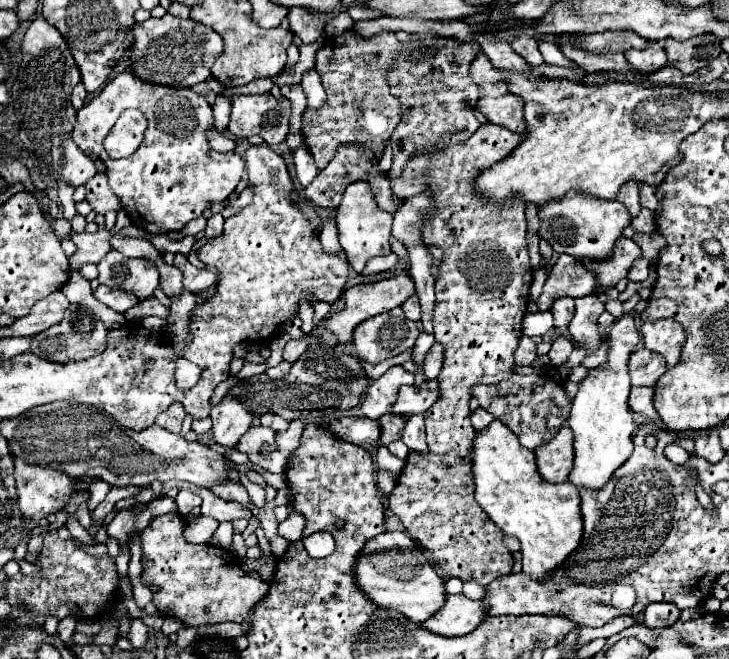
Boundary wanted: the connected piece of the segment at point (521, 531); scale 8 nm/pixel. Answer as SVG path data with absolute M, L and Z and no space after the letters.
M494 419L486 429L476 431L470 449L472 473L476 483L476 501L488 517L504 531L522 543L522 571L538 581L556 569L580 543L582 515L580 495L568 483L544 483L536 473L536 457L522 447L518 437L500 421Z

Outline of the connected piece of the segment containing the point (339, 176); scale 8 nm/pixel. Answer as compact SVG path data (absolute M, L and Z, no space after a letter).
M342 143L334 155L334 159L316 175L316 179L304 189L304 195L314 203L314 205L320 205L324 209L336 209L338 207L338 201L342 199L342 193L346 189L348 183L352 181L368 181L372 185L372 191L376 195L376 203L380 209L388 211L388 213L394 213L402 199L396 197L392 193L392 187L390 187L390 177L388 173L382 173L378 169L378 159L374 155L374 151L366 149L364 145L358 145L358 143Z

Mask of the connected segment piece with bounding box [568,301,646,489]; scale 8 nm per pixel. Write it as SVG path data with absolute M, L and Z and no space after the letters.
M640 301L630 313L622 315L612 323L610 329L610 351L608 361L600 369L592 369L590 375L580 383L576 397L572 399L572 413L568 419L574 431L574 469L568 475L568 483L578 489L602 489L614 475L614 471L628 461L632 455L634 437L634 413L628 407L630 377L628 377L628 357L638 345L640 335L636 329L636 315L642 313L646 301Z

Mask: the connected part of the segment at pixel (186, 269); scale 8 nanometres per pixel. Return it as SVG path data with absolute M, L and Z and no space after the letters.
M178 253L174 257L174 265L184 273L184 287L192 293L202 293L206 289L210 289L212 285L216 285L216 275L210 273L208 269L198 269L194 267L186 255Z

